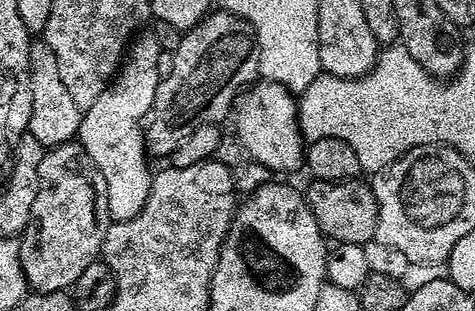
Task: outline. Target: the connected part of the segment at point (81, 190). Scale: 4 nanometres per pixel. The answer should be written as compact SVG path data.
M79 140L45 148L42 163L38 163L38 199L34 199L34 211L30 211L30 219L18 237L29 290L71 290L78 275L101 256L109 224L106 179Z

